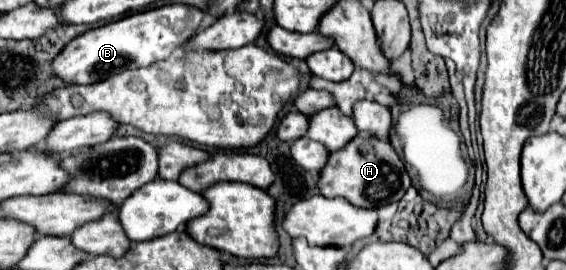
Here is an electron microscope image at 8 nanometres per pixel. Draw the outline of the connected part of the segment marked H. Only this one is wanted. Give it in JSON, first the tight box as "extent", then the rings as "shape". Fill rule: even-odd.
{"extent":[316,136,410,208],"shape":[[[354,136],[344,148],[330,152],[326,166],[320,170],[316,186],[320,194],[326,198],[342,196],[358,208],[380,208],[382,204],[386,204],[386,198],[388,202],[396,202],[404,196],[404,192],[410,186],[410,176],[404,168],[404,162],[390,146],[390,142],[382,142],[378,138]],[[402,178],[404,178],[404,190],[402,190]]]}

